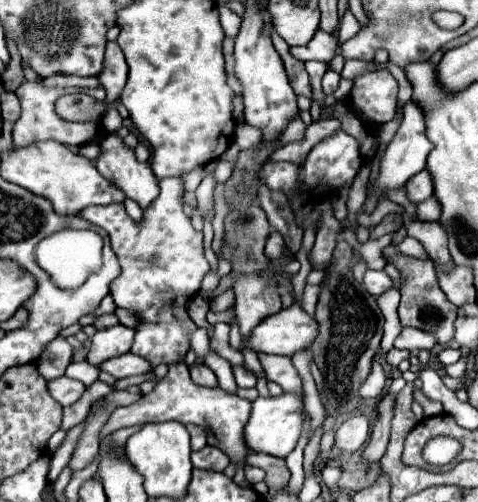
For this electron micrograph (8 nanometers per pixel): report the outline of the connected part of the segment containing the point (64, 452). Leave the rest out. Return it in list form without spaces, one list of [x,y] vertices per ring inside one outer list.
[[[83,424],[71,428],[71,430],[69,430],[69,436],[67,436],[65,442],[63,442],[63,446],[51,456],[51,470],[49,470],[49,482],[51,482],[51,484],[57,480],[57,476],[61,474],[61,470],[63,470],[63,468],[67,466],[67,462],[71,460],[71,454],[73,454],[73,450],[75,450],[75,446],[77,446],[77,438],[79,438],[81,430],[83,430]]]

